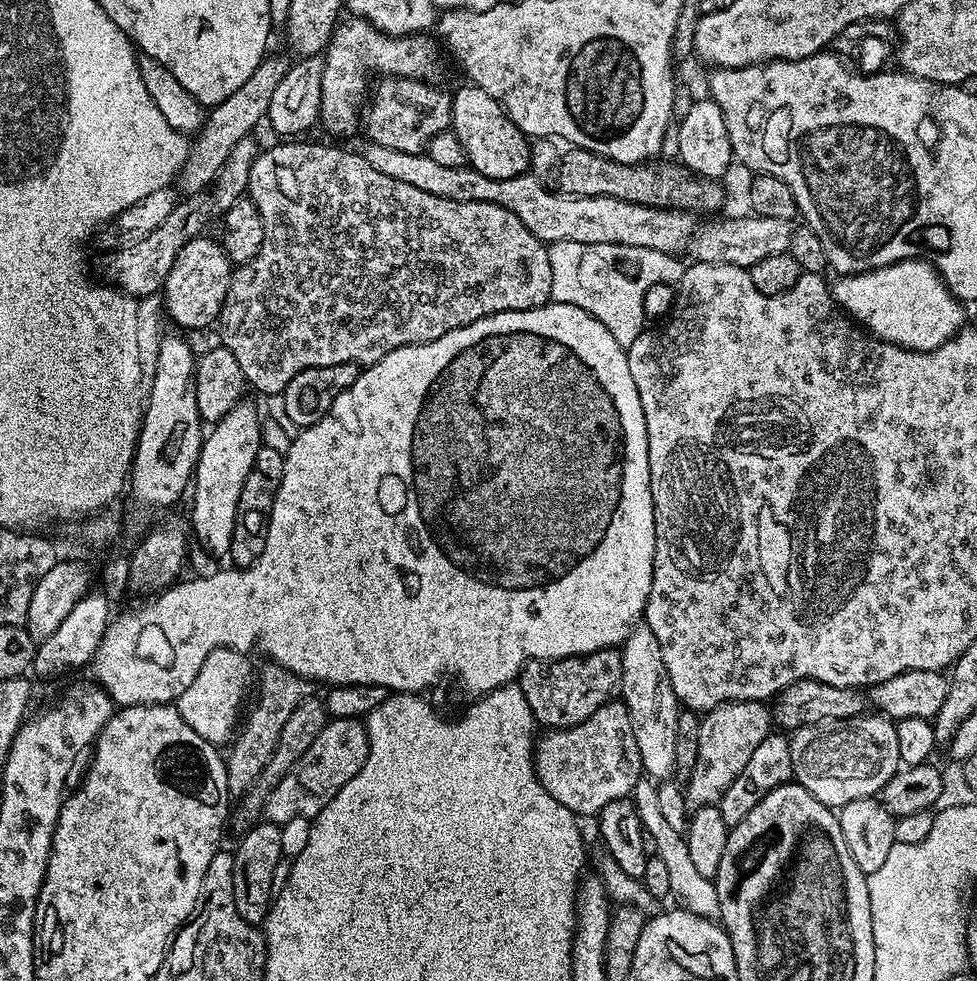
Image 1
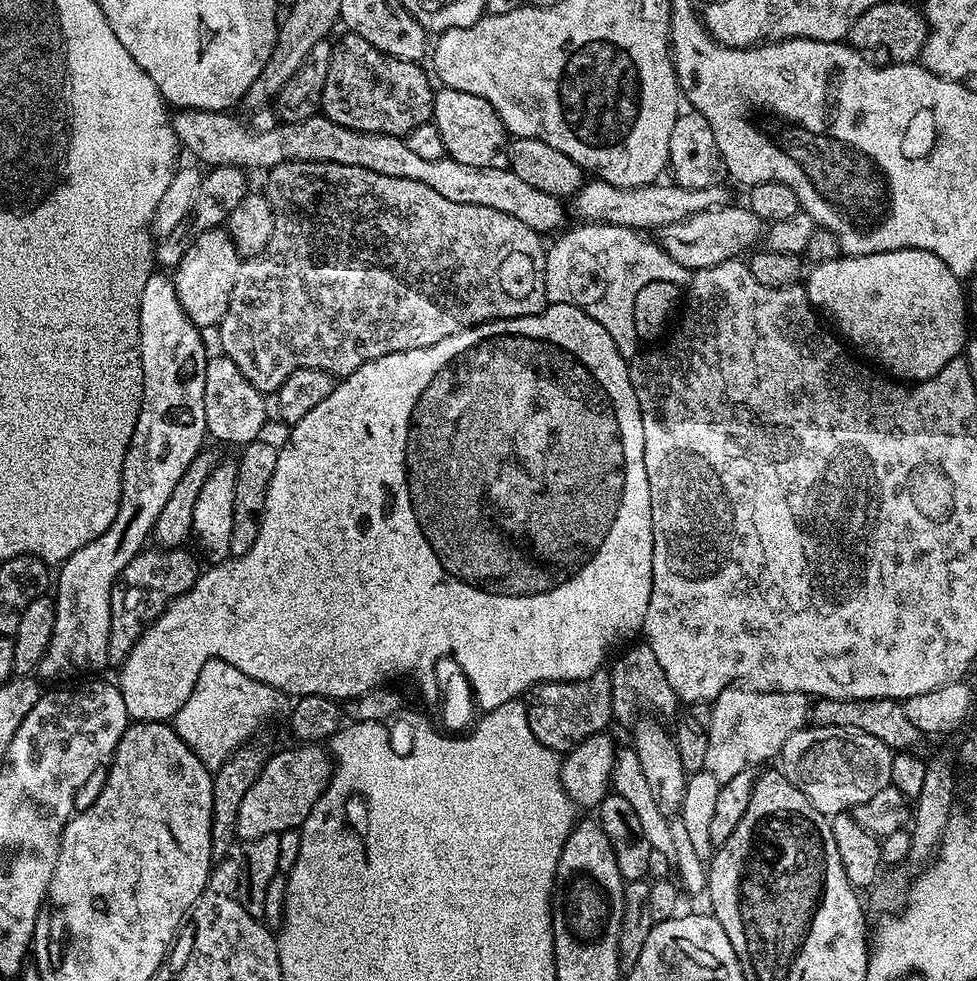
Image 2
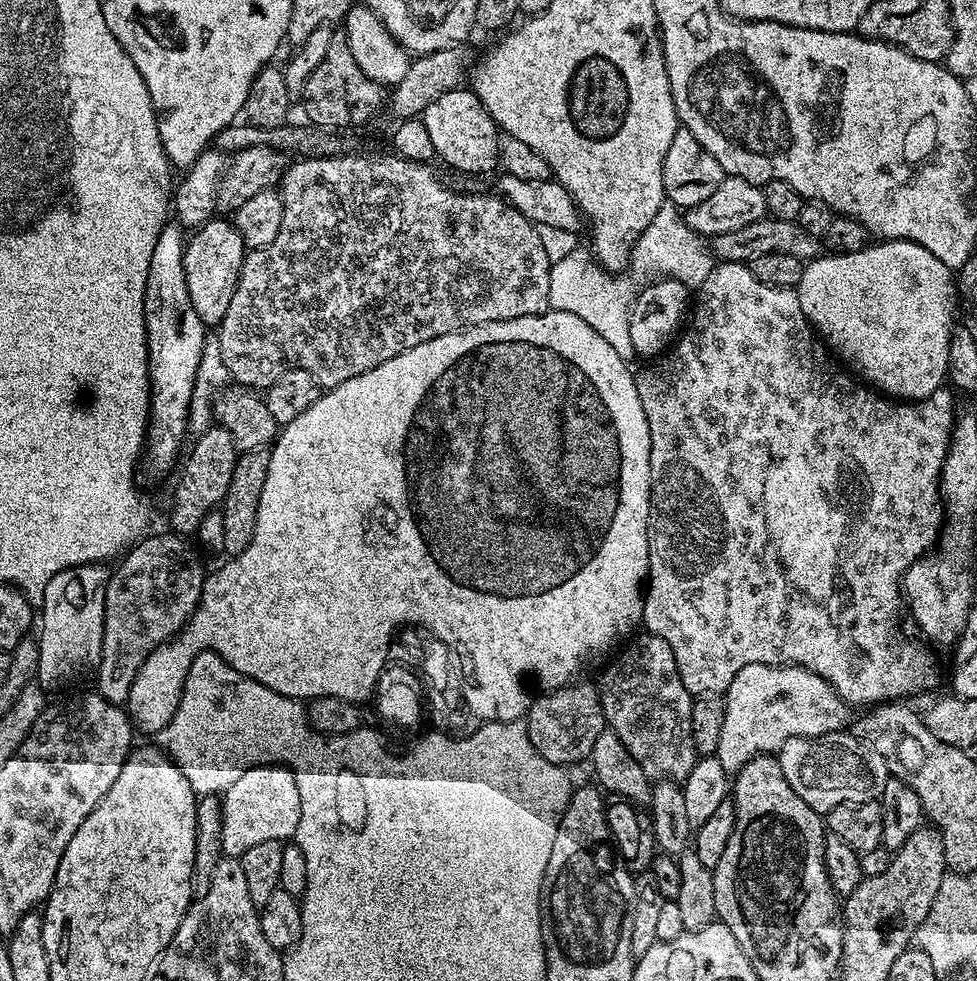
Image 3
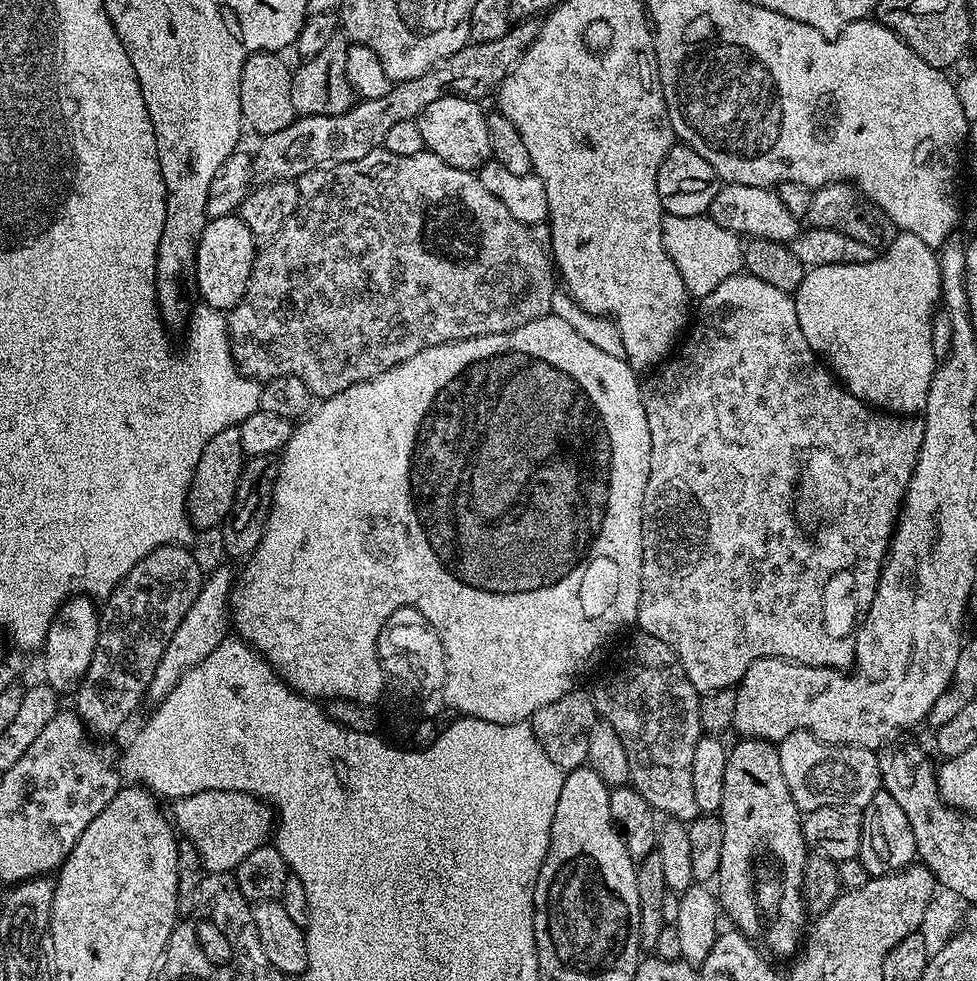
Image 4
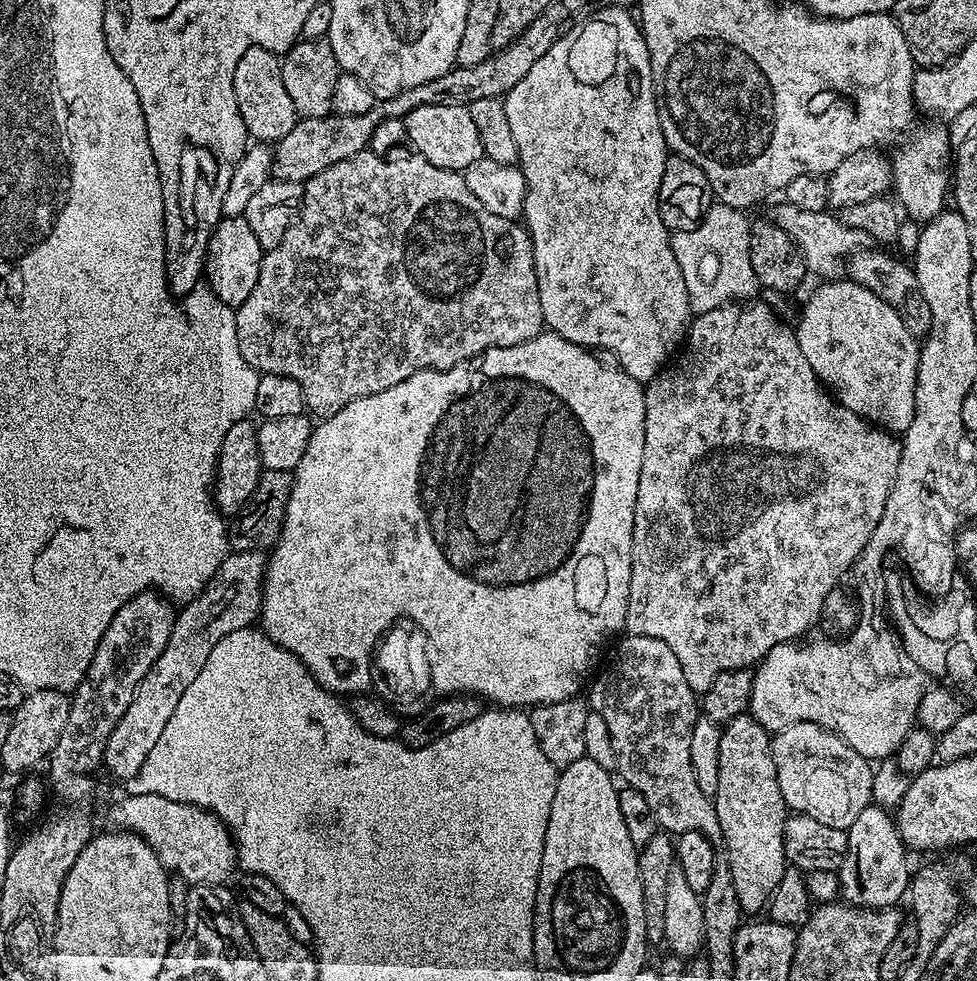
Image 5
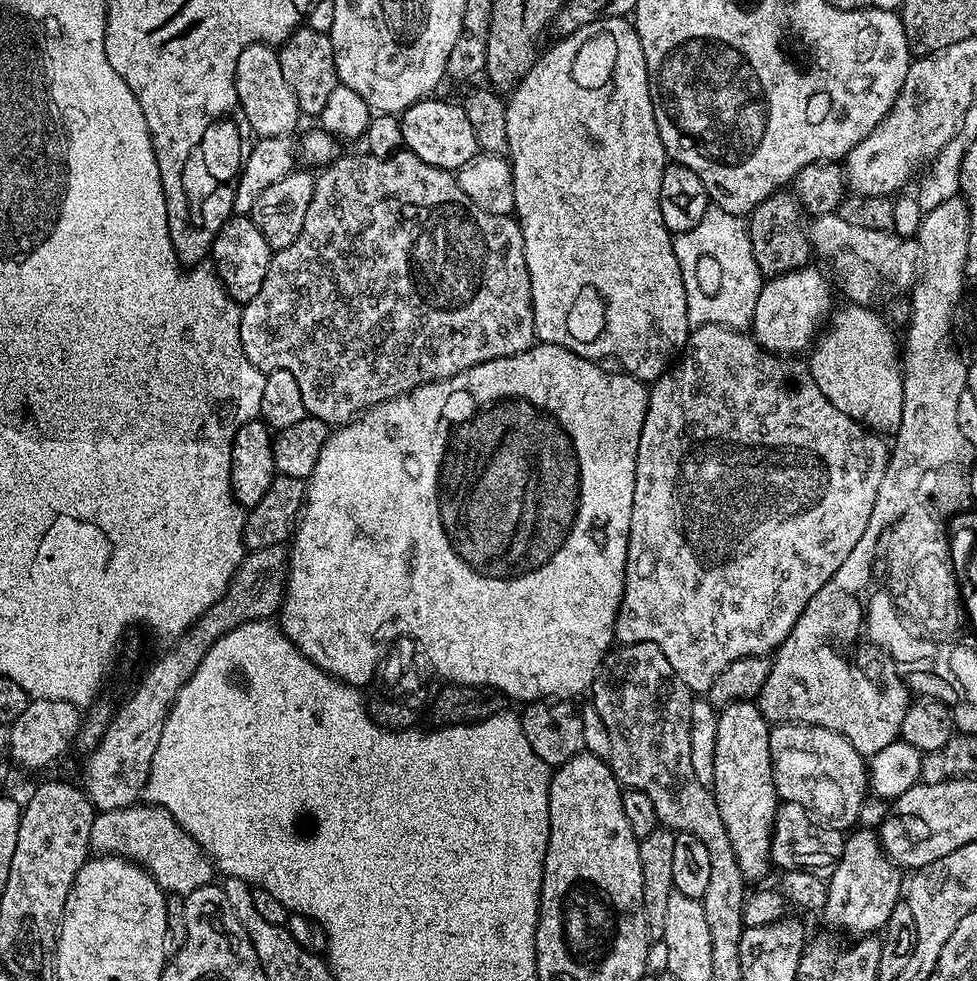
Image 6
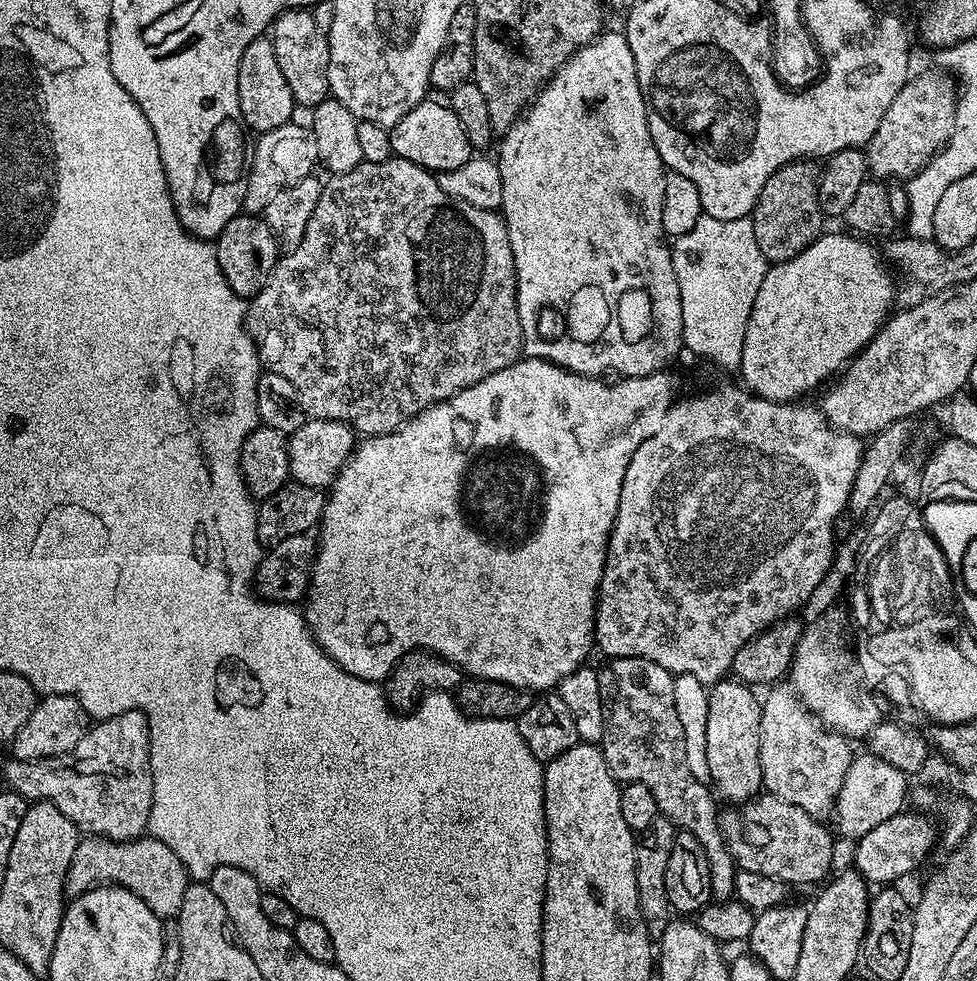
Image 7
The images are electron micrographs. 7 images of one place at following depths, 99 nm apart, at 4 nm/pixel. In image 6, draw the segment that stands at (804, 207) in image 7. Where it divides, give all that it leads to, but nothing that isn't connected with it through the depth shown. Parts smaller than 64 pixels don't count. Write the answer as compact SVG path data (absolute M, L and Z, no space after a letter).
M781 190L767 196L747 217L750 234L750 250L754 250L754 262L758 262L760 275L765 278L784 276L799 268L809 267L814 253L808 242L805 225L800 225L802 209L791 191Z

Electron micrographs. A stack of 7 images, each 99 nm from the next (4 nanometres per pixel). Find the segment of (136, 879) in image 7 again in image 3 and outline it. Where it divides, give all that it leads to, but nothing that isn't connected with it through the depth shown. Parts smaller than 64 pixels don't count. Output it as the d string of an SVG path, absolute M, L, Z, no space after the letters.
M261 762L241 772L238 782L234 782L222 794L221 846L225 857L239 858L261 842L288 842L296 835L300 821L296 775L286 767L271 768L268 764L271 763Z

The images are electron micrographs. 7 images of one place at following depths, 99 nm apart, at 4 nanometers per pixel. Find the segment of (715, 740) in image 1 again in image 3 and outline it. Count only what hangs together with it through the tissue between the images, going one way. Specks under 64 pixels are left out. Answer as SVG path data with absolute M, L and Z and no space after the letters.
M779 664L742 666L742 670L734 674L734 682L730 682L723 698L722 734L718 737L714 754L729 774L739 772L742 766L746 766L746 762L756 756L779 753L780 747L795 736L825 736L831 732L845 731L849 727L849 705L845 704L844 699L821 676L808 672L805 668Z

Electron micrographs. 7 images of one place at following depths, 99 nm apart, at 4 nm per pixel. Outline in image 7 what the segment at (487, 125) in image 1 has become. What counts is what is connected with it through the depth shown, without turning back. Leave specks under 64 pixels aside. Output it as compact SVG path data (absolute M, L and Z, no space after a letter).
M432 99L421 100L418 106L411 108L391 129L392 151L399 159L414 162L433 174L458 170L458 166L462 166L467 160L473 159L472 143L468 141L466 130L462 126L462 122L458 122L458 118L452 112L451 107L447 103L439 104L438 101Z

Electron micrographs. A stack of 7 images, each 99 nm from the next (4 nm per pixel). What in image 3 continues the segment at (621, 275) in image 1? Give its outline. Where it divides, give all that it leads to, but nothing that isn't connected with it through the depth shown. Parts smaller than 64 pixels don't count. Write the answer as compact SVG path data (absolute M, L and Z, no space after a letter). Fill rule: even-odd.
M666 202L654 214L650 226L642 230L642 234L632 244L630 257L631 271L636 271L640 276L648 278L667 278L682 282L689 290L699 288L714 267L714 252L706 245L705 237L699 236L682 218L681 209L675 204ZM587 251L568 252L559 261L553 263L550 270L550 298L548 307L553 312L578 314L586 326L594 326L614 351L618 358L631 361L634 353L630 342L630 326L620 320L620 284L613 273L600 267L599 263Z

